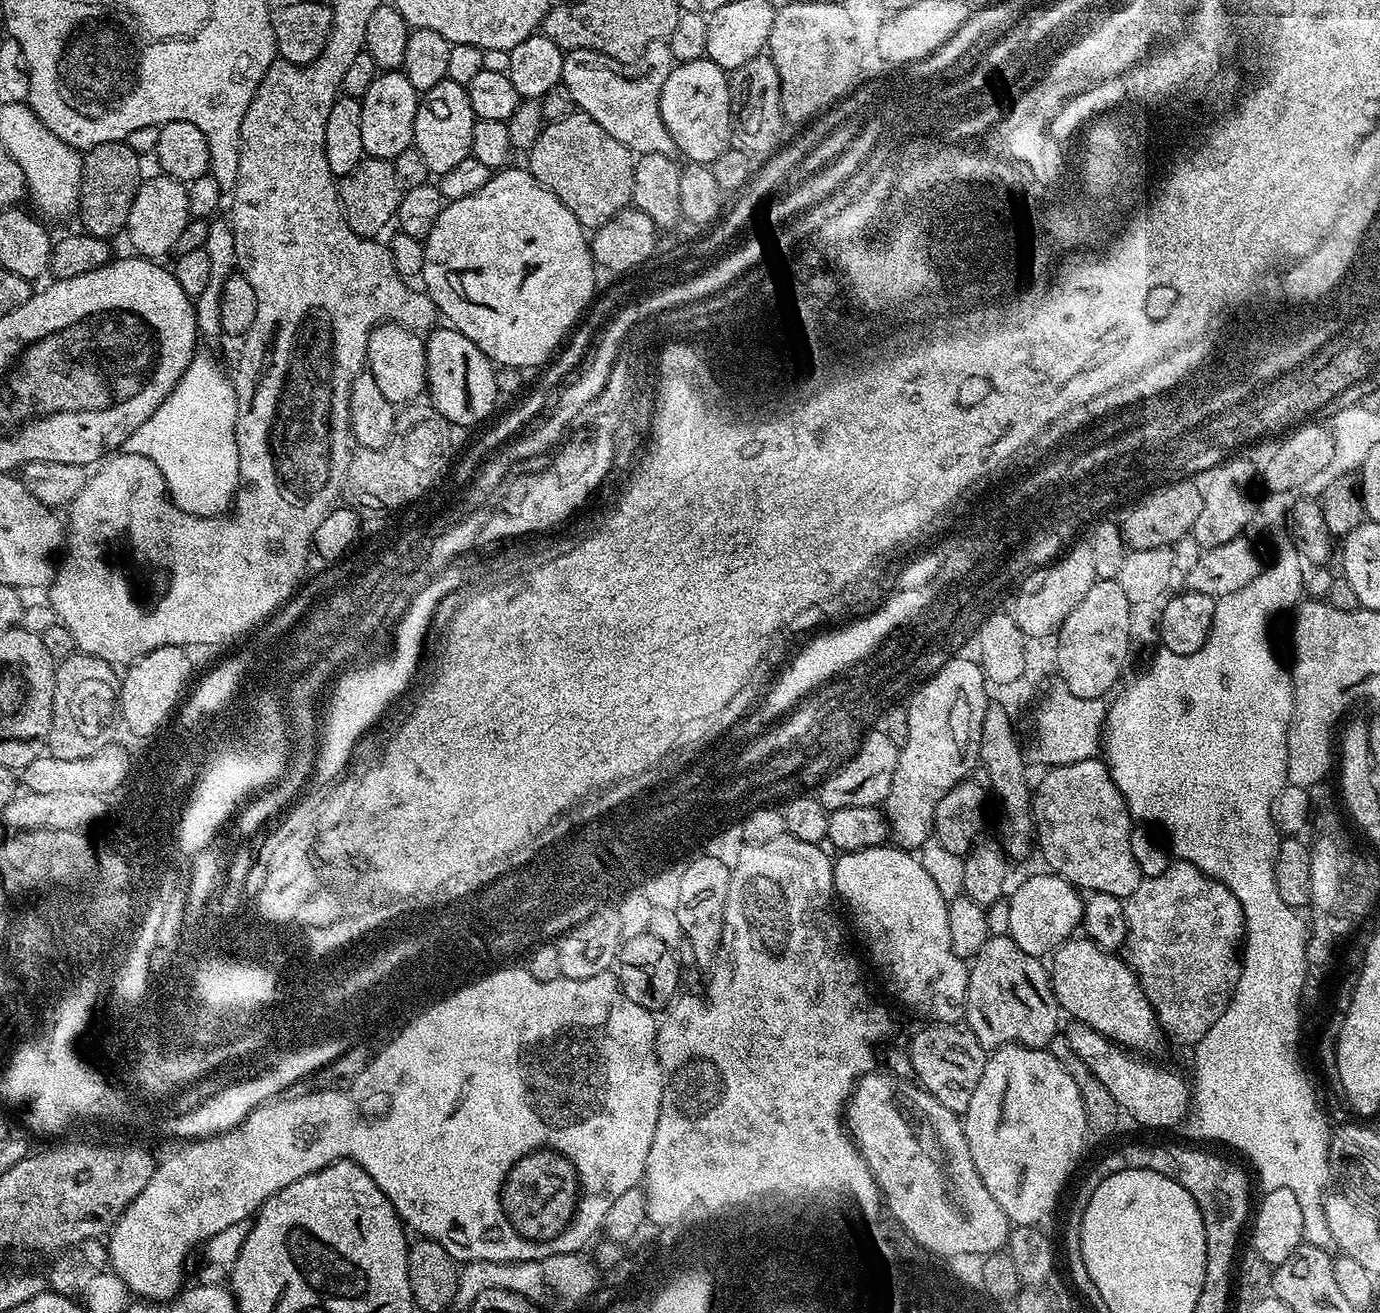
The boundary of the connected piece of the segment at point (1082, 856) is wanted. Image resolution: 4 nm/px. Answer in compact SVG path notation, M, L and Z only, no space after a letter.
M1097 758L1095 760L1087 760L1086 762L1074 762L1073 764L1058 766L1057 768L1048 768L1045 773L1045 776L1037 784L1035 781L1034 791L1032 792L1031 810L1032 823L1034 825L1034 840L1038 846L1040 843L1040 856L1048 863L1045 864L1047 871L1061 876L1066 882L1070 882L1076 889L1083 890L1085 893L1101 892L1102 894L1114 894L1121 898L1133 896L1138 890L1142 879L1138 870L1138 864L1134 862L1134 854L1130 854L1130 842L1134 839L1134 832L1132 832L1134 817L1128 811L1128 803L1122 798L1122 794L1110 774L1107 763L1103 759Z

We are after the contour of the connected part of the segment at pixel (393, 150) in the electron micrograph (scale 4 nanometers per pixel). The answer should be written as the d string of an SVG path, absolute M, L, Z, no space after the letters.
M384 70L377 75L375 82L366 90L360 100L362 106L362 146L365 157L373 160L395 160L402 150L413 147L414 118L418 93L405 78L403 71Z

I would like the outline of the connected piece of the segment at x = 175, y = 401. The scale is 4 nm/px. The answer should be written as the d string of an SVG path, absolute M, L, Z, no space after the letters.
M193 356L186 374L130 438L123 452L142 454L165 476L173 503L195 516L223 516L231 509L239 482L236 394L233 377L212 356Z

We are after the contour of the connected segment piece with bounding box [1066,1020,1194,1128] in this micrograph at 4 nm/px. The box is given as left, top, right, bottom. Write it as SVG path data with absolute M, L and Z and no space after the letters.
M1072 1020L1066 1029L1066 1035L1074 1054L1086 1062L1090 1074L1114 1094L1114 1102L1125 1113L1128 1112L1144 1128L1172 1128L1184 1115L1189 1115L1194 1092L1172 1068L1164 1064L1155 1064L1152 1058L1135 1050L1129 1050L1116 1043L1098 1030L1086 1026L1081 1020Z

